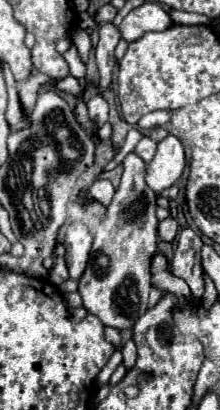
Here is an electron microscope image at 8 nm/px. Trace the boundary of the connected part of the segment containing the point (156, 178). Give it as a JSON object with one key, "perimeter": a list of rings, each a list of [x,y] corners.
{"perimeter":[[[169,134],[163,138],[157,146],[155,158],[147,164],[147,176],[145,182],[149,188],[153,188],[157,194],[173,186],[185,170],[185,150],[177,136]]]}

